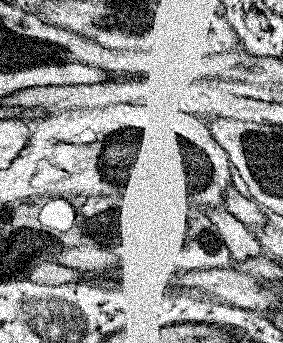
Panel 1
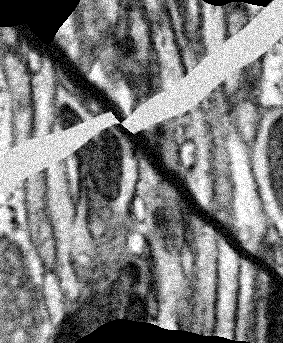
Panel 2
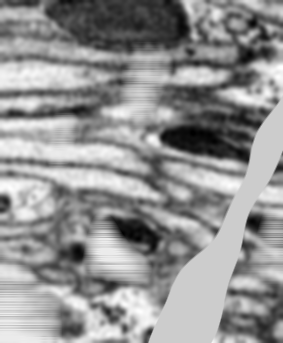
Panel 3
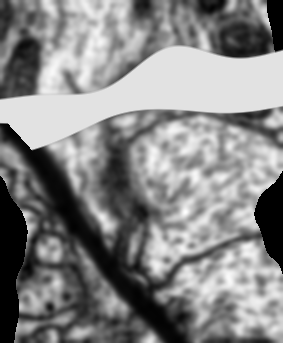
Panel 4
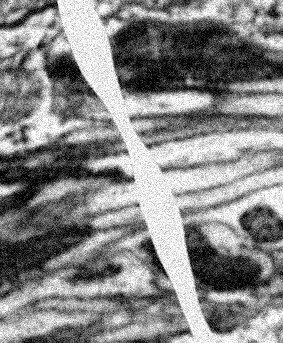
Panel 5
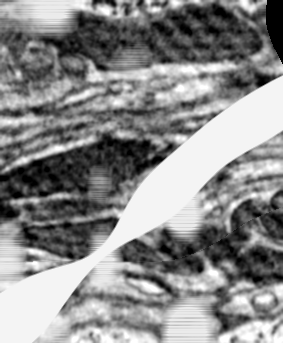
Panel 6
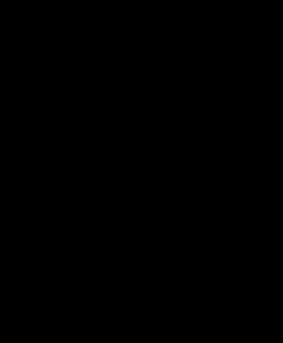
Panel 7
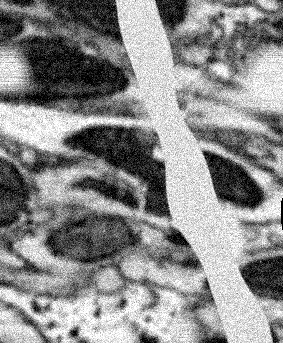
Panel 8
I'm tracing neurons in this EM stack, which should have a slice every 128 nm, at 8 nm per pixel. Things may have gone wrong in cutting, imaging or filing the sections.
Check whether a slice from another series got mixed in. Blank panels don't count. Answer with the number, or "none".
4

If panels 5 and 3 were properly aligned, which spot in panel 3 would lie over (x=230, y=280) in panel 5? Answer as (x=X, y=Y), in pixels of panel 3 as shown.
(x=70, y=260)

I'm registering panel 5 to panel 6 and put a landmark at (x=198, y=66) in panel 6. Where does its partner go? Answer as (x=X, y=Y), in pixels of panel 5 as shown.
(x=215, y=89)

